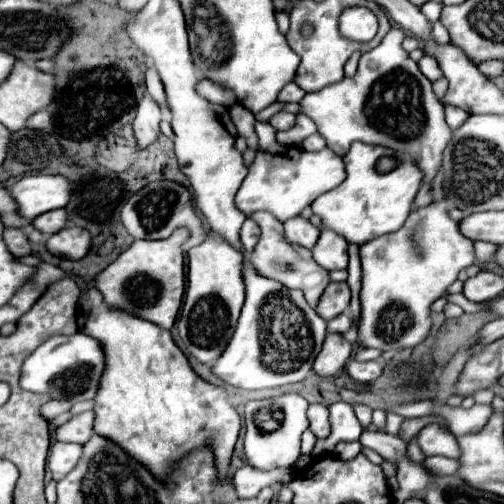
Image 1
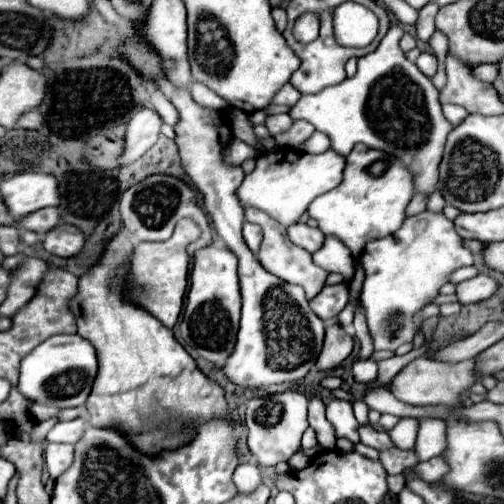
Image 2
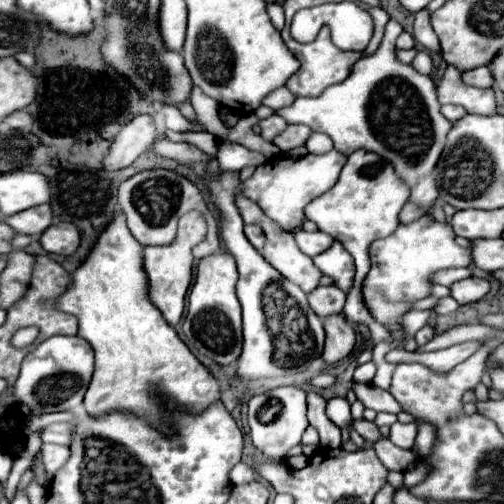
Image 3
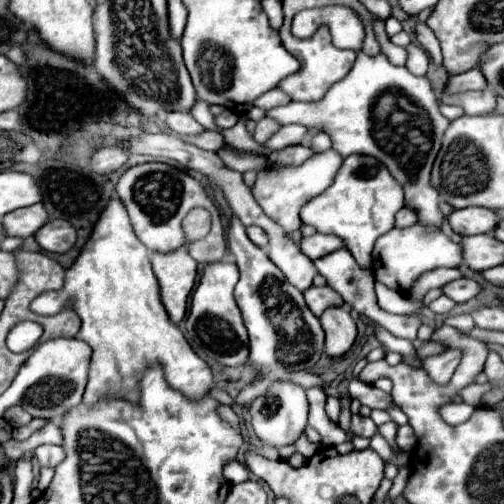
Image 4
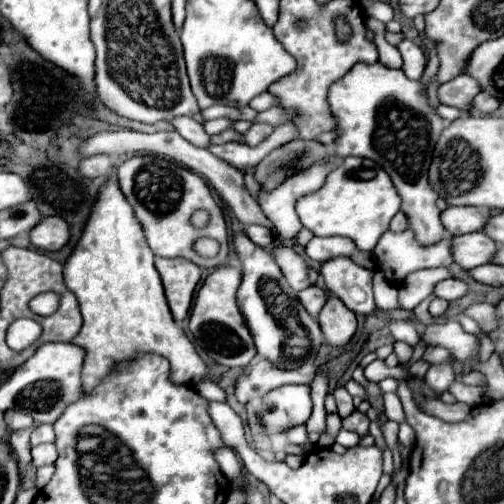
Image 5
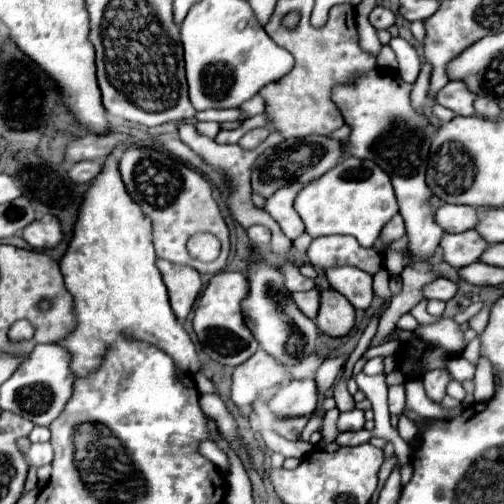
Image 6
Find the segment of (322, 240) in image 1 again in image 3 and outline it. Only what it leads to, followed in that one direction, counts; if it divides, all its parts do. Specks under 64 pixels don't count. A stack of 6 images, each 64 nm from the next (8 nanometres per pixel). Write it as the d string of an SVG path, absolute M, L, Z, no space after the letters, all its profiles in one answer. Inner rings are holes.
M332 242L332 246L328 250L324 250L322 254L318 254L314 258L314 264L326 274L332 276L338 288L344 288L344 292L348 292L352 288L352 280L354 280L354 260L352 256L344 250L344 246L340 242Z

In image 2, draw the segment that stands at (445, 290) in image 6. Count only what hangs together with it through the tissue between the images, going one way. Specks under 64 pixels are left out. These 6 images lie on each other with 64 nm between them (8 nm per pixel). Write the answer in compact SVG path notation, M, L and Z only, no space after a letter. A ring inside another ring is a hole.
M480 274L476 278L460 282L458 290L456 290L456 296L462 304L472 304L472 302L488 300L496 290L498 290L498 282L490 276Z

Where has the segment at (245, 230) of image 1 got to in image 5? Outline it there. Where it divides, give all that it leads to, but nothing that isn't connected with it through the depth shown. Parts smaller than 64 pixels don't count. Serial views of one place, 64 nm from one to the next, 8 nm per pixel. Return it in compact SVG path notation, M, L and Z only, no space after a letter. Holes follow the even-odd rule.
M248 226L246 228L246 234L248 234L248 238L254 242L254 244L258 244L260 248L268 248L270 244L272 244L272 234L270 234L270 230L268 228L264 228L264 226Z

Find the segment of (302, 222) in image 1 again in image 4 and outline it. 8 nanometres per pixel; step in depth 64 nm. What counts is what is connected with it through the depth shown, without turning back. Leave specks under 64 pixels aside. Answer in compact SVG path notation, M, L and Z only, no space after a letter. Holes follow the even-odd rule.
M312 234L312 236L302 236L300 240L300 250L310 258L316 260L328 252L334 252L336 248L344 246L344 242L338 236L328 236L328 234Z

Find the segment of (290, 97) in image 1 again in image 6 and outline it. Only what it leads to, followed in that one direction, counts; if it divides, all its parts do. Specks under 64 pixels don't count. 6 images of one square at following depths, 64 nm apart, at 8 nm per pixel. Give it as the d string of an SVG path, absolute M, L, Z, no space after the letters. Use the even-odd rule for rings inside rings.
M254 96L252 100L248 100L248 104L242 104L240 110L244 112L244 118L250 118L250 116L256 116L260 112L266 110L266 102L262 96Z

